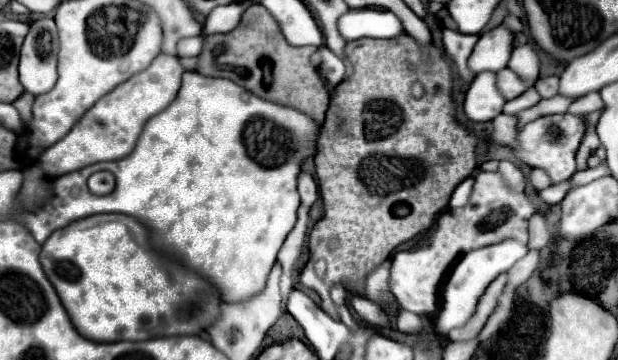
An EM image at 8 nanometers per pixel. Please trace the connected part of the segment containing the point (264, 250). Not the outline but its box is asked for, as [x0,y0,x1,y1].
[19,73,321,303]

